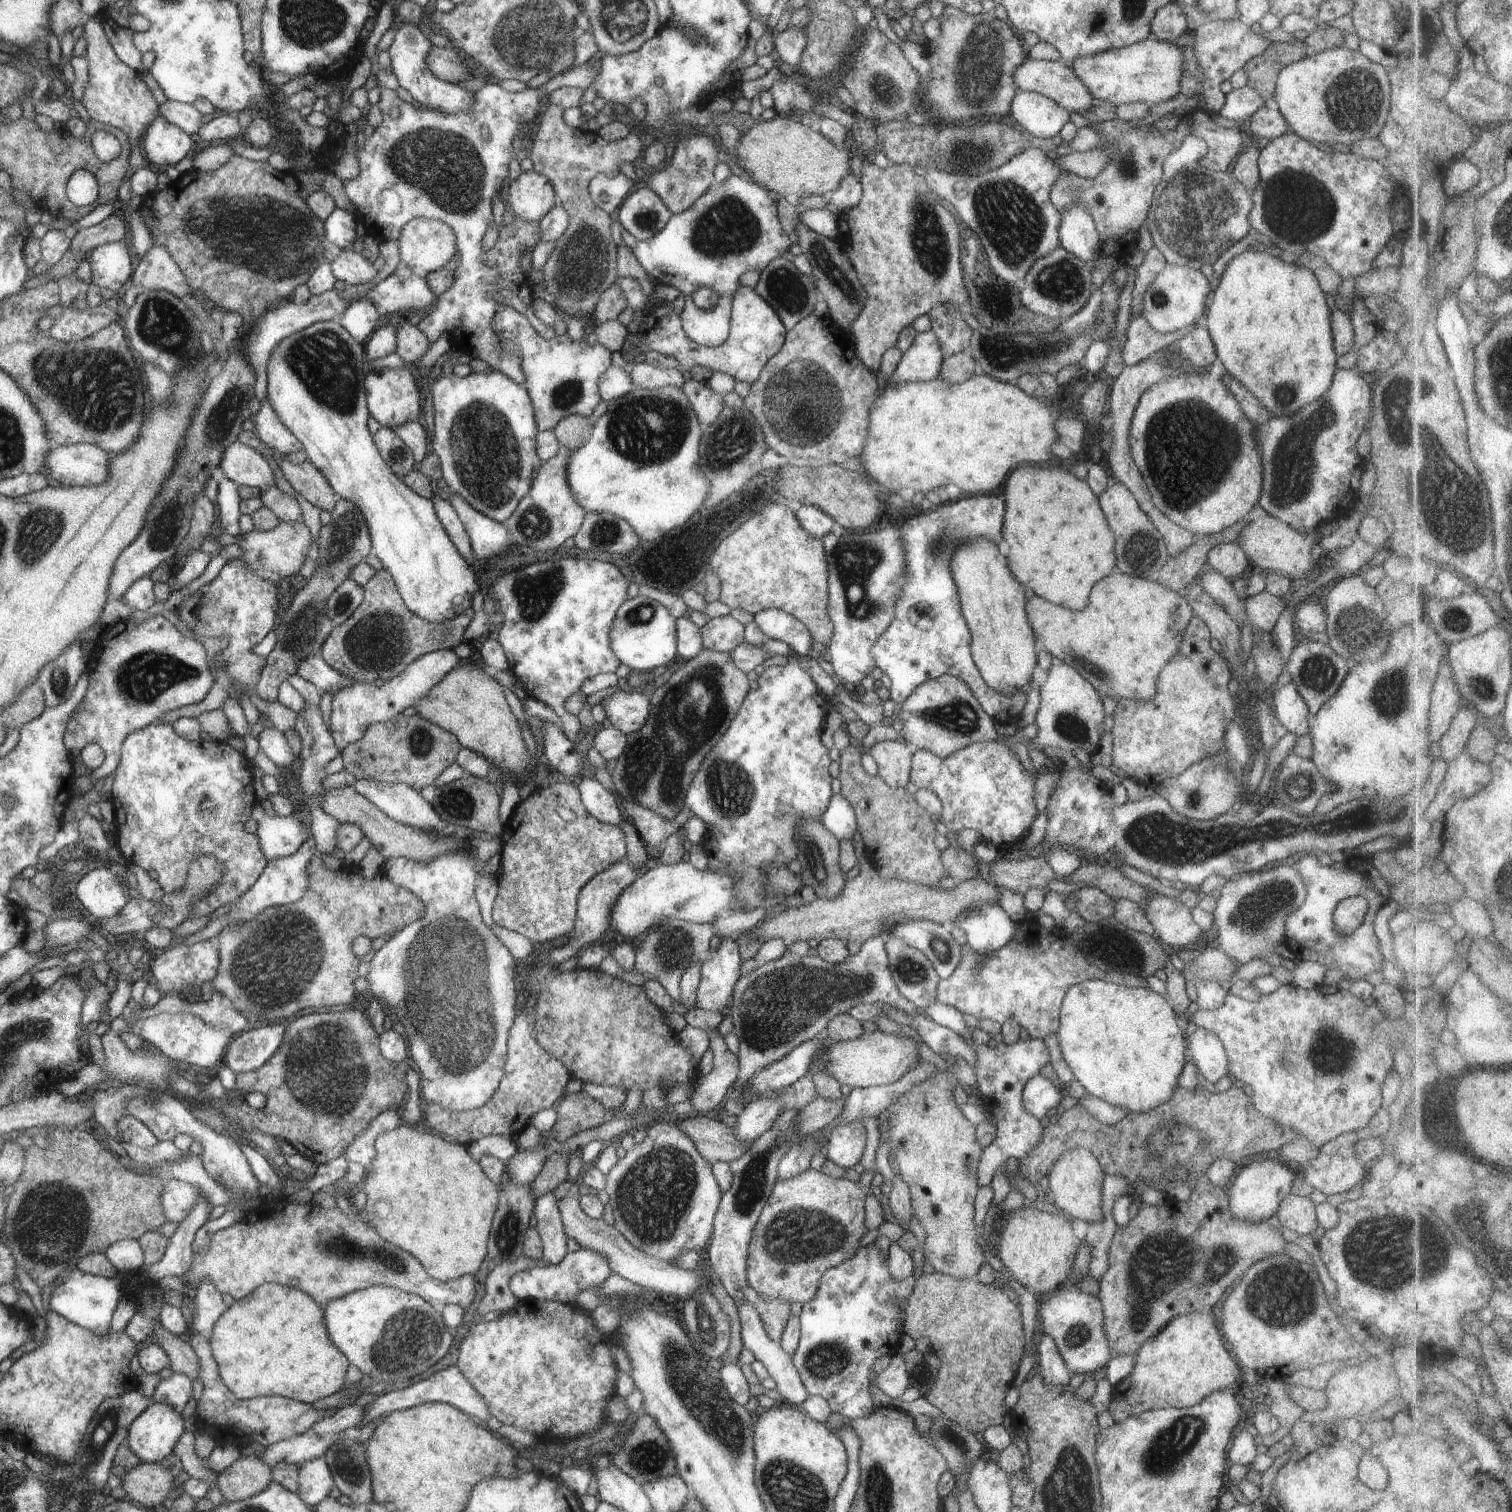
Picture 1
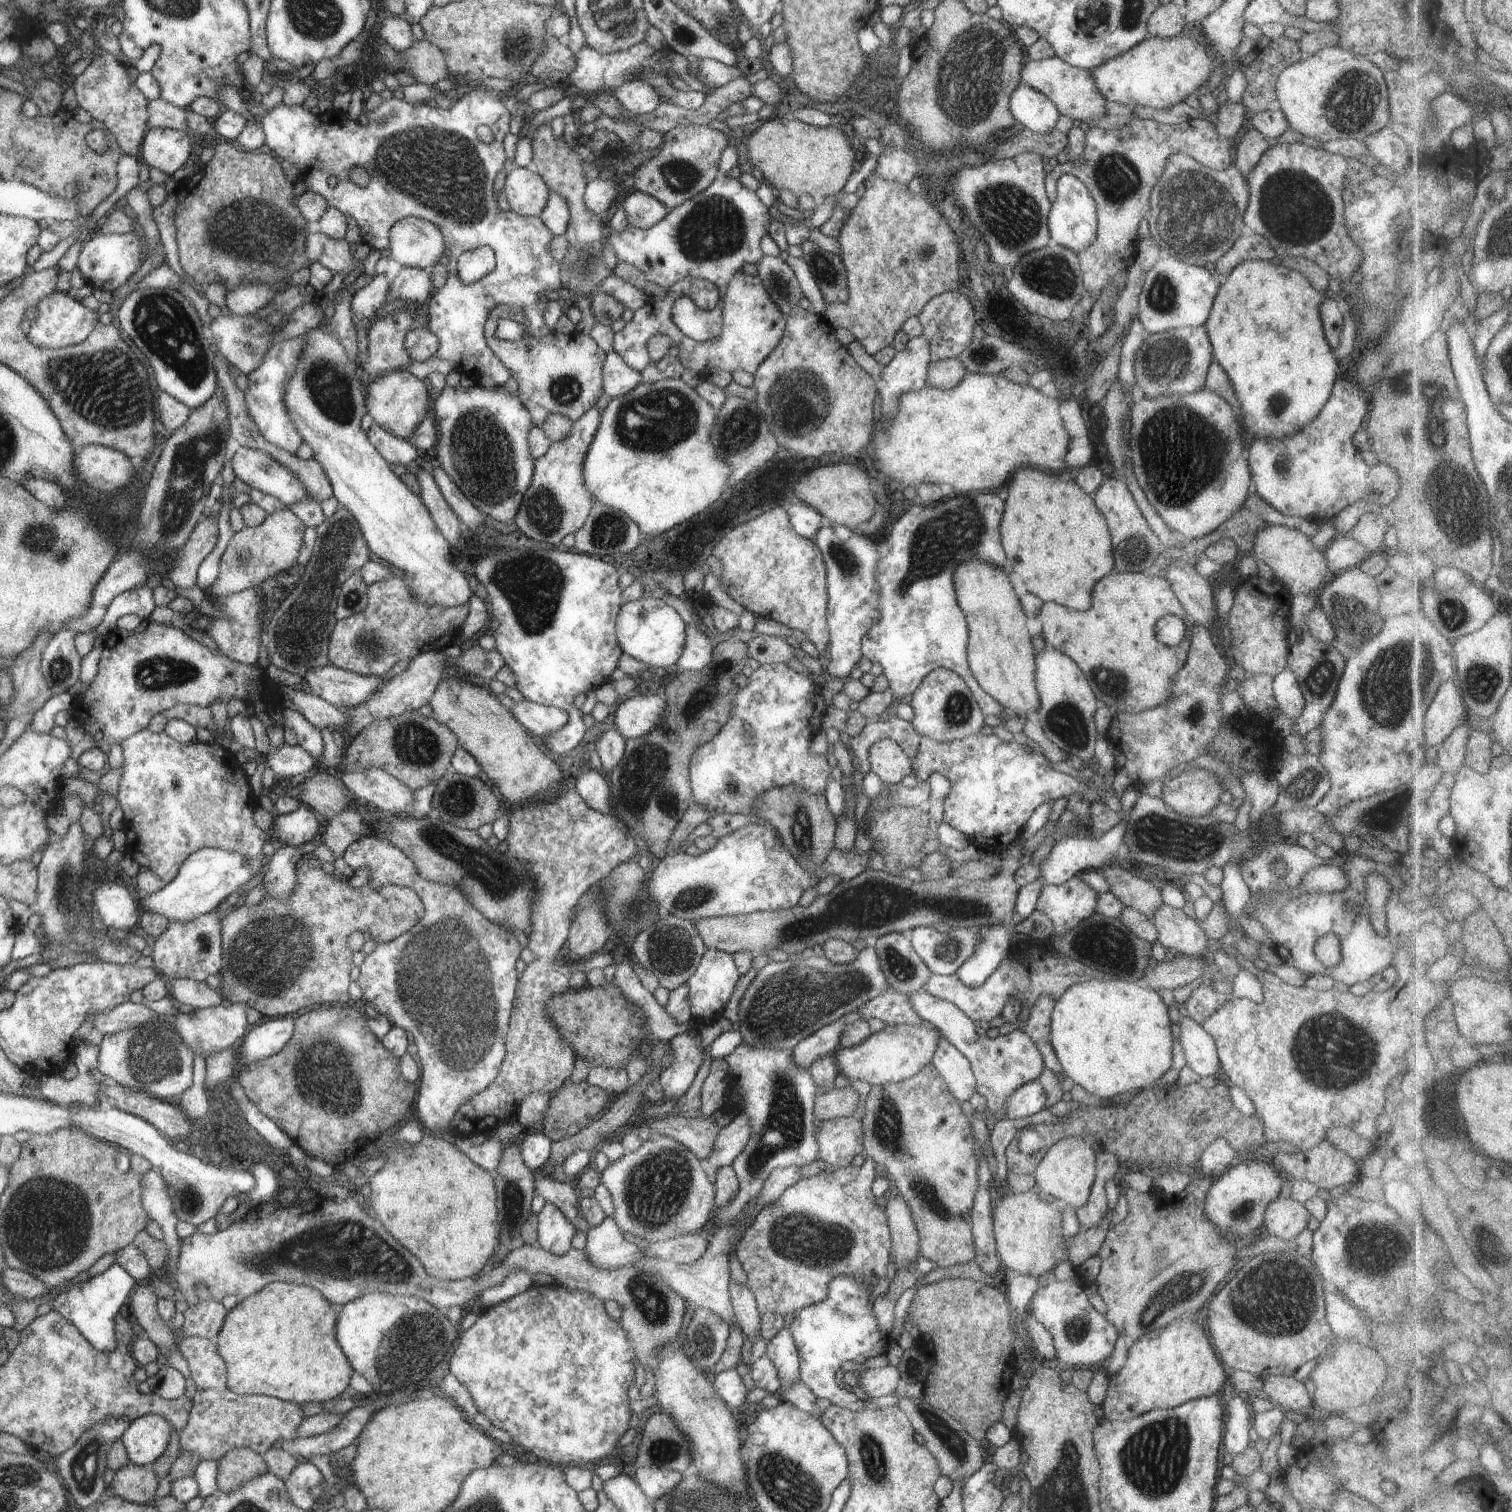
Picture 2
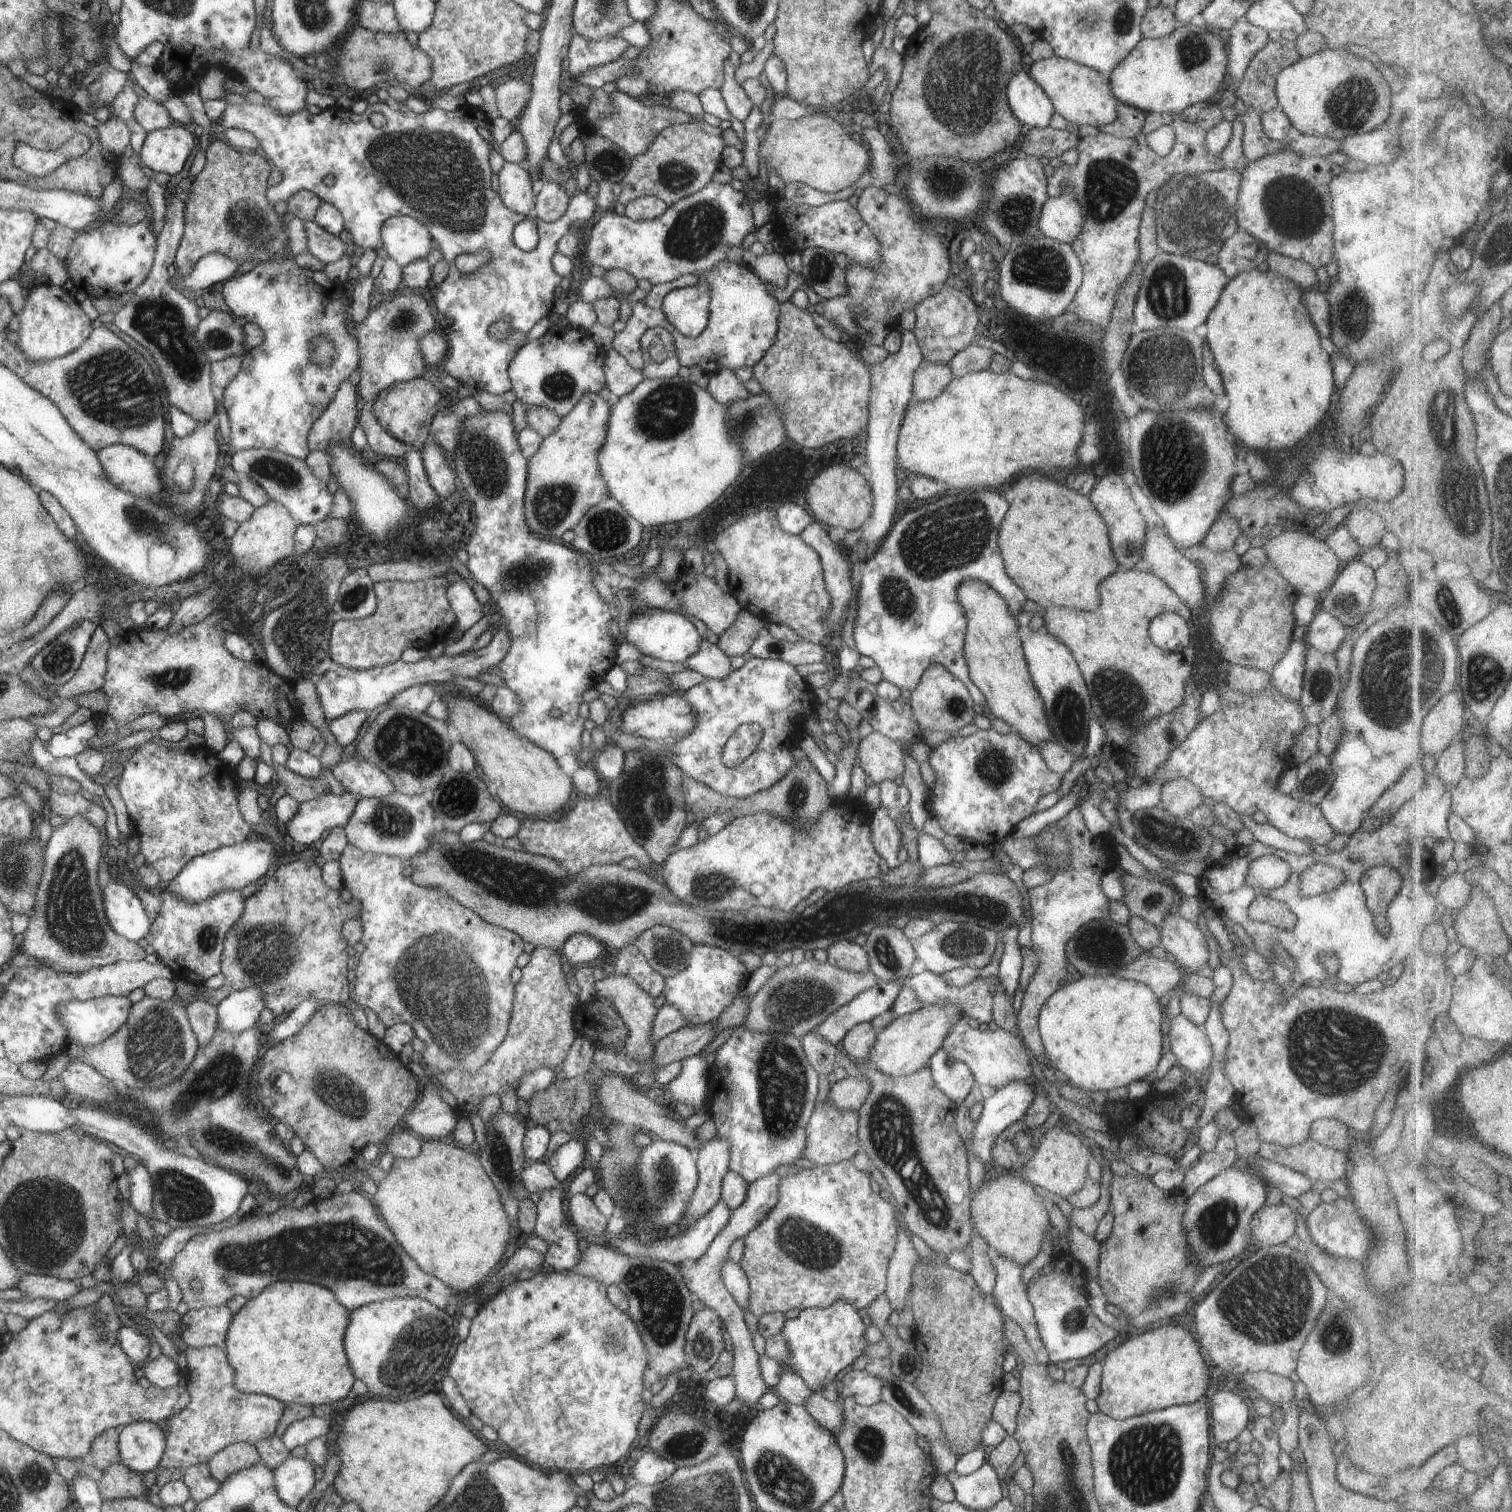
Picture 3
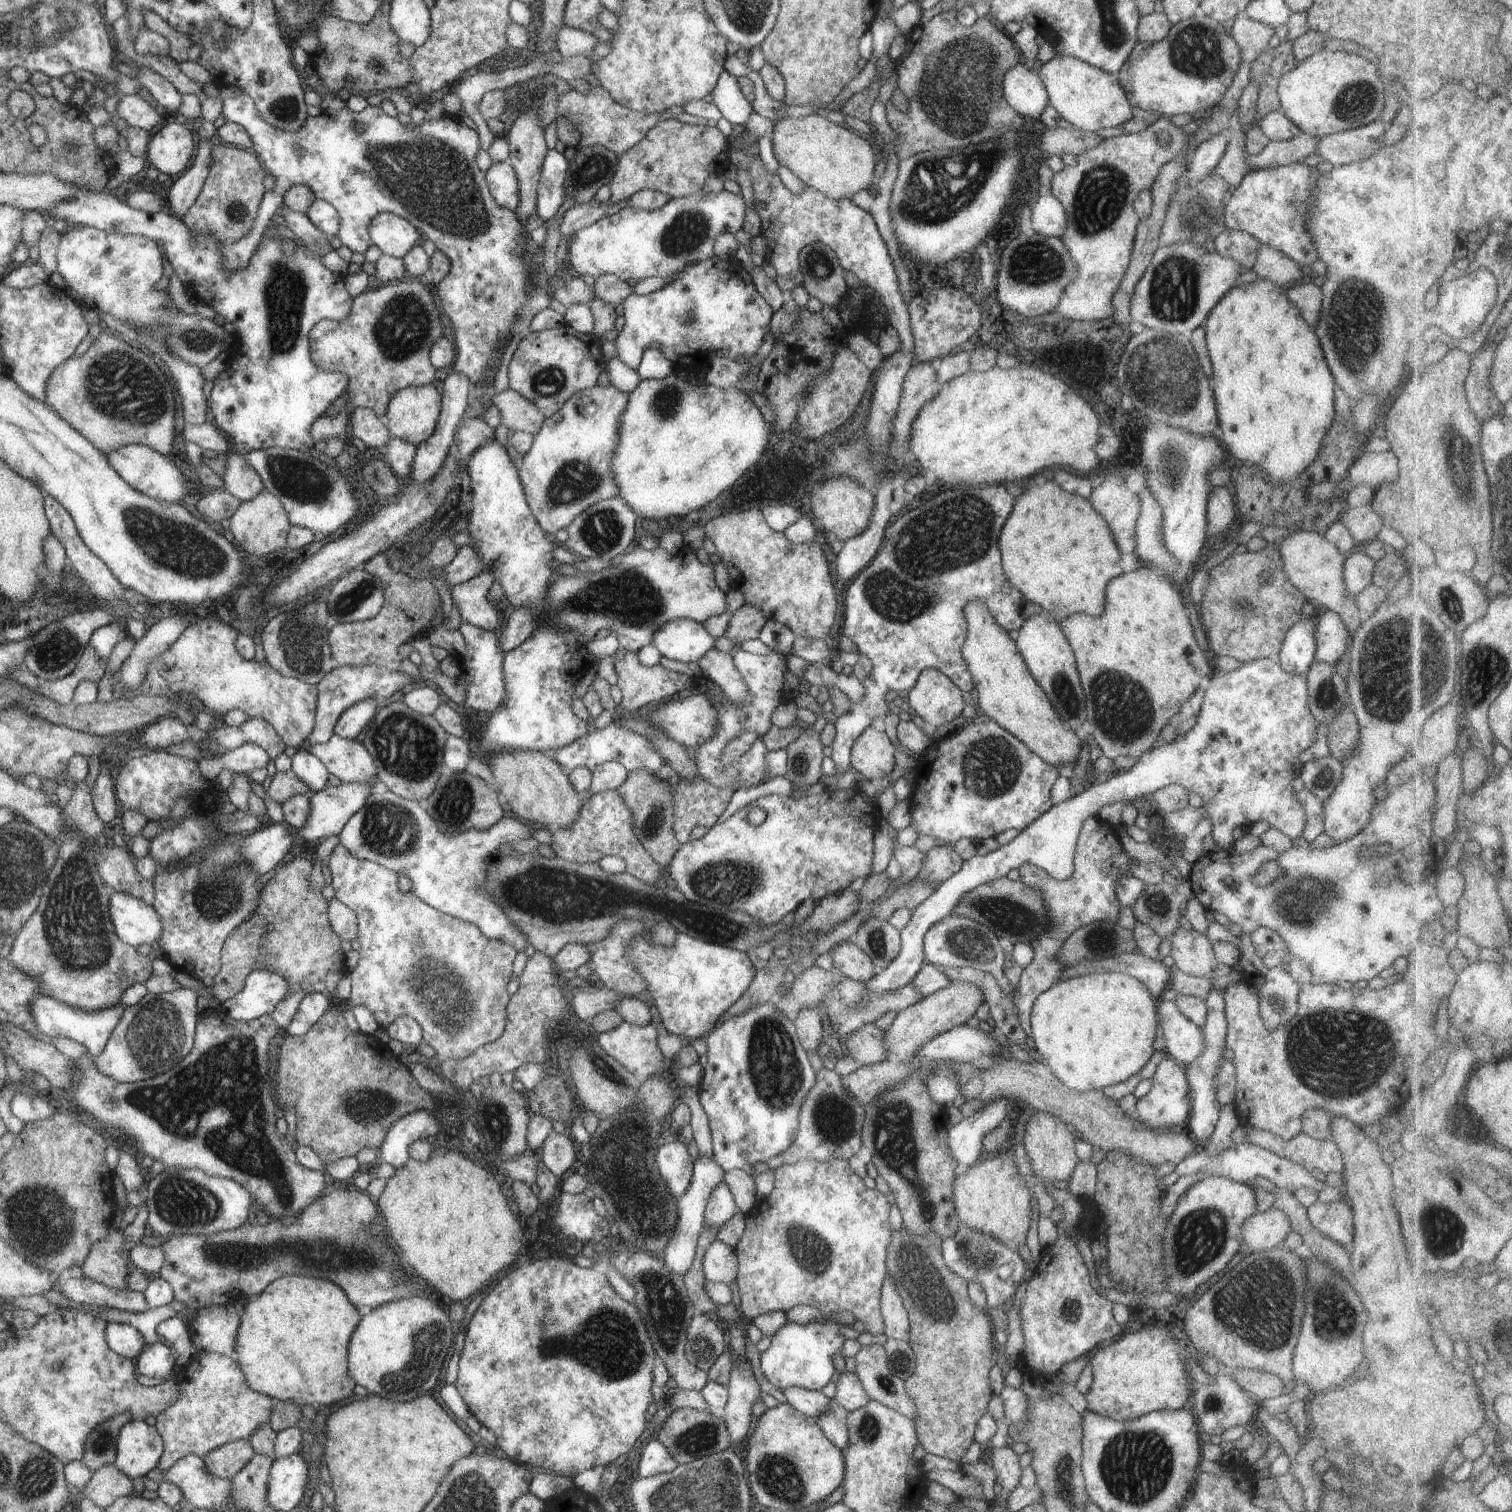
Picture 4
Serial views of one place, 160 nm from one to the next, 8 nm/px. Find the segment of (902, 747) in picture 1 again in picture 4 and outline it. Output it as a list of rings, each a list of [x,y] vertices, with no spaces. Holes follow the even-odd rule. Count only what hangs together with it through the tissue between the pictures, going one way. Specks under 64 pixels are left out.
[[[870,726],[864,729],[851,748],[851,766],[866,782],[878,785],[884,776],[890,776],[896,751],[884,731]]]

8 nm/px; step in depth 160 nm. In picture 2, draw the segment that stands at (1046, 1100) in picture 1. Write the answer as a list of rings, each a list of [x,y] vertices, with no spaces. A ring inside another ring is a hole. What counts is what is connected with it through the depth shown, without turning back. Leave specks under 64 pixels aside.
[[[1030,1081],[1012,1093],[1006,1105],[1008,1119],[1030,1117],[1046,1109],[1046,1091],[1040,1082]]]

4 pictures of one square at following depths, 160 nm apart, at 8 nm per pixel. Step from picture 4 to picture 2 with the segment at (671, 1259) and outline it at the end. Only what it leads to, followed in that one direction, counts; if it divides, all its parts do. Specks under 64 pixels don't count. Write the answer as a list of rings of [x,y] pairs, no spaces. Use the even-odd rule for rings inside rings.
[[[744,1113],[733,1116],[731,1122],[720,1129],[708,1162],[716,1168],[731,1165],[744,1150],[752,1136],[750,1117]]]

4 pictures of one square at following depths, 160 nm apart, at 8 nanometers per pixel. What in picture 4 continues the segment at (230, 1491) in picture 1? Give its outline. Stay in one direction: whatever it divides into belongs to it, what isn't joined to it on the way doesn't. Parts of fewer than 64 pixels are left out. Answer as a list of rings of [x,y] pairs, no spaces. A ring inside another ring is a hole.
[[[237,1440],[217,1448],[203,1460],[206,1462],[209,1473],[230,1481],[255,1458],[255,1453],[250,1441]]]

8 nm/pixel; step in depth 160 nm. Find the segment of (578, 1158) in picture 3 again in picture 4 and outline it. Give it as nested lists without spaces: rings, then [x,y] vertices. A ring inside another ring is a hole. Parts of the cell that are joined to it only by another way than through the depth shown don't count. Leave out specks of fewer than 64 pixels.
[[[552,1132],[548,1138],[545,1138],[541,1147],[542,1164],[559,1179],[562,1174],[566,1174],[572,1168],[572,1164],[579,1158],[571,1136]]]

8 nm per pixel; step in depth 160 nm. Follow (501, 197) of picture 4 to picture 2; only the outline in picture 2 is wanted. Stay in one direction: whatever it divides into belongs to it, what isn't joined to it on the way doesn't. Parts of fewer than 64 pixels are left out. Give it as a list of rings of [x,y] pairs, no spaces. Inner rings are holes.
[[[531,167],[512,169],[503,189],[511,210],[523,217],[539,217],[550,202],[546,181]]]

